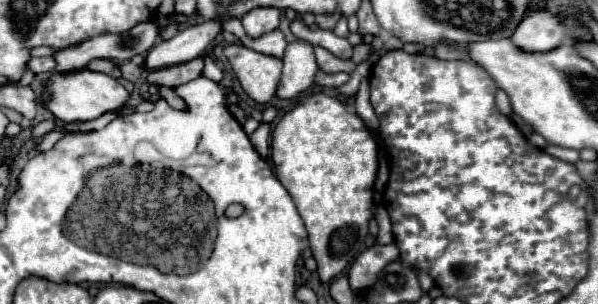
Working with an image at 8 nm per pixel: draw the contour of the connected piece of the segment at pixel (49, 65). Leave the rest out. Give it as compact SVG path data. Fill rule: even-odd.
M34 57L28 63L28 69L34 73L52 73L56 69L56 61L52 57Z

